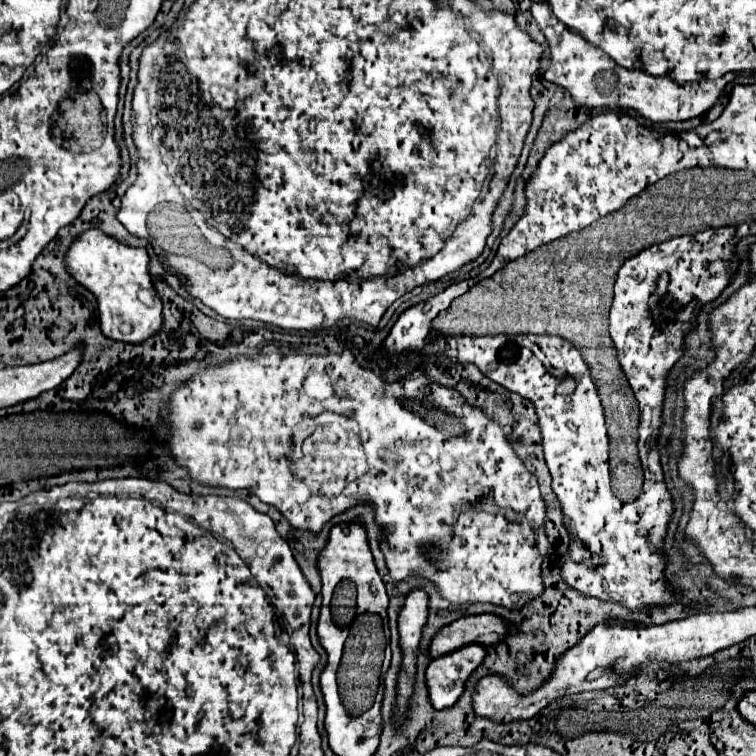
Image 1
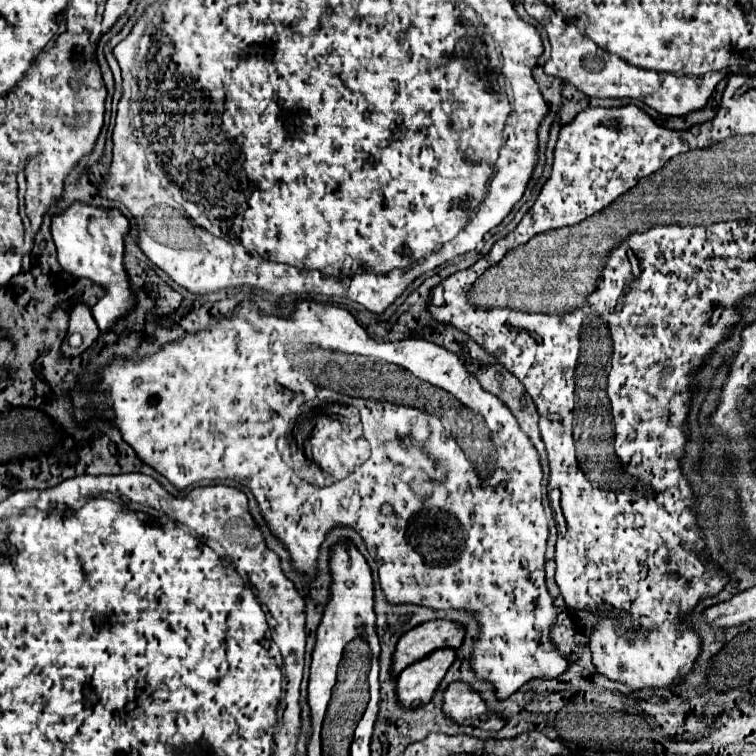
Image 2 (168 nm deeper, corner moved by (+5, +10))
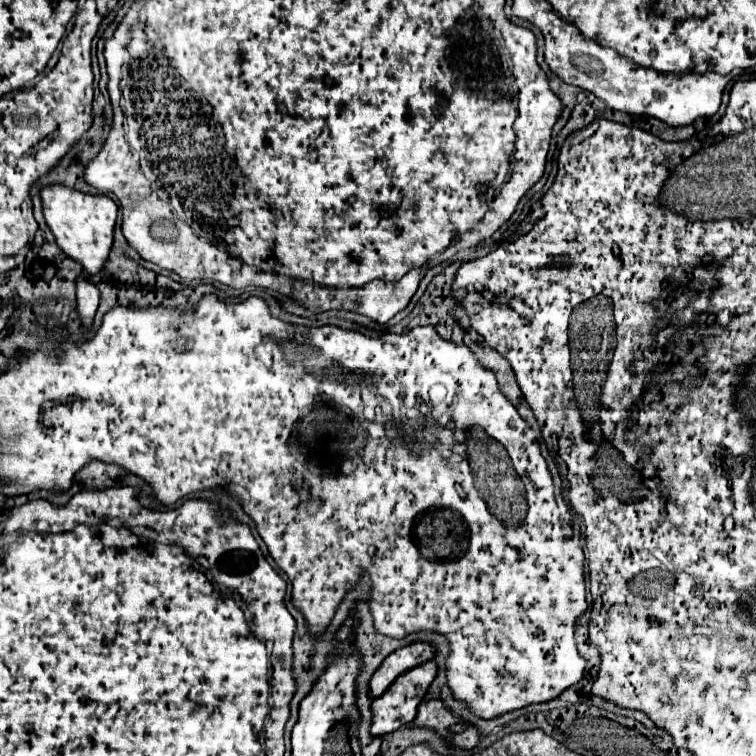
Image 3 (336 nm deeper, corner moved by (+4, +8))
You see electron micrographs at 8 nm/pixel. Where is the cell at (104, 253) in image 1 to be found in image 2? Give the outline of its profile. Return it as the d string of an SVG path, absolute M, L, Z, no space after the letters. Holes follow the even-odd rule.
M79 202L55 216L51 222L51 234L55 238L61 268L75 278L89 278L105 290L105 296L99 298L99 302L91 308L101 332L109 332L123 316L135 310L135 292L123 264L125 236L129 234L129 226L129 220L115 208L105 210Z

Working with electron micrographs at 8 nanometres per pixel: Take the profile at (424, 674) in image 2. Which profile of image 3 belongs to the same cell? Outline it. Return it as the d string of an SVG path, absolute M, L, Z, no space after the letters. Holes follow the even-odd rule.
M424 662L408 672L404 672L398 680L394 680L394 684L380 696L372 700L372 726L370 726L370 734L372 736L384 736L390 734L394 730L398 730L400 726L406 726L408 722L412 722L416 718L416 708L422 702L422 698L426 696L428 686L432 684L436 676L436 664Z

